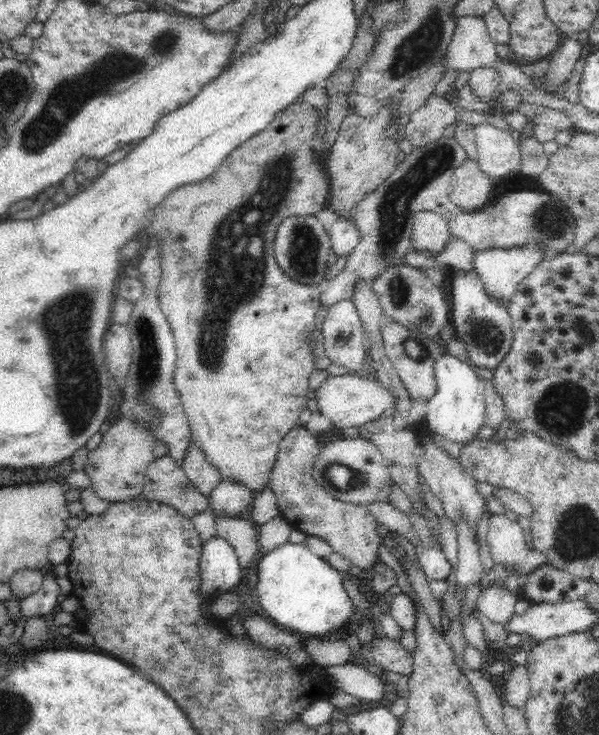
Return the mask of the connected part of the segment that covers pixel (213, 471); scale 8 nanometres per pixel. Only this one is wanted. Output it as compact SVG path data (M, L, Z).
M190 436L190 442L186 446L186 452L184 452L180 466L187 474L190 484L207 497L212 494L212 491L222 479L218 469L208 462L202 449L193 440L193 436Z

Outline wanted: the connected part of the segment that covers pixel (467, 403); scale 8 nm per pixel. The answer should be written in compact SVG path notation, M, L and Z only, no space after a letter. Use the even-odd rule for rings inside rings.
M443 352L434 360L435 394L427 401L426 424L432 434L440 434L450 442L466 445L484 424L484 389L474 373L474 368L460 361L456 356Z

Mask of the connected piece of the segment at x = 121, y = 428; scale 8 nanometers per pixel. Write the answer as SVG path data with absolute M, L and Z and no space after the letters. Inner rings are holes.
M120 418L103 434L99 446L89 452L87 463L83 470L92 479L92 487L96 496L110 503L126 502L127 499L138 496L145 485L145 474L148 465L155 459L154 448L158 440L145 422Z

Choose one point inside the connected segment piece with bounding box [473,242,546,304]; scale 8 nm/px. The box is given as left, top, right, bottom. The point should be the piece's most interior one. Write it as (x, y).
(502, 270)

